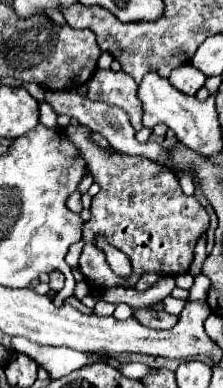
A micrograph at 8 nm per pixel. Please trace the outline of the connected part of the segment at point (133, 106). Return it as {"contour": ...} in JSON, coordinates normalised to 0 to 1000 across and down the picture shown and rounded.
{"contour":[[[430,180],[413,201],[395,206],[395,258],[457,258],[484,273],[547,278],[592,330],[619,340],[637,335],[637,268],[619,263],[601,242],[610,206],[565,186],[511,186],[511,180]]]}

